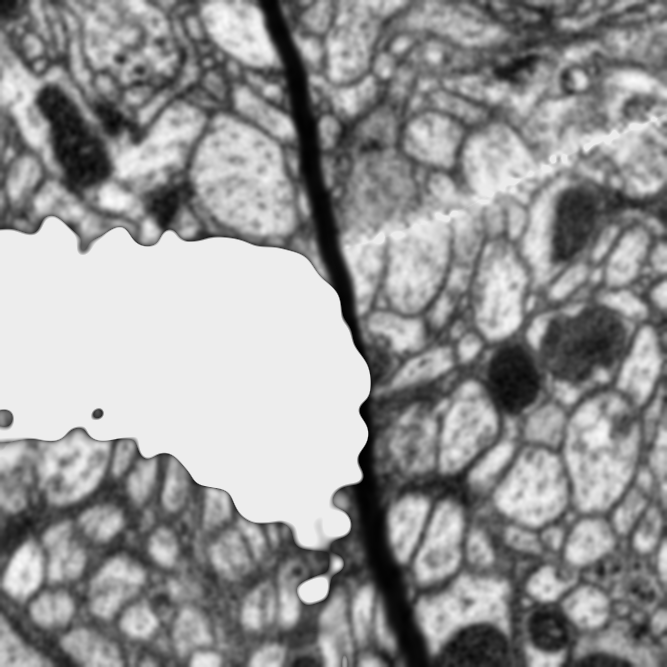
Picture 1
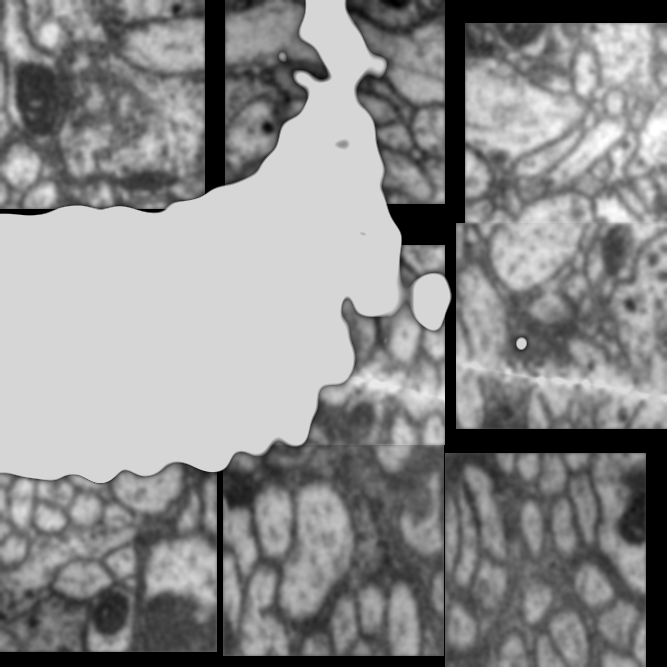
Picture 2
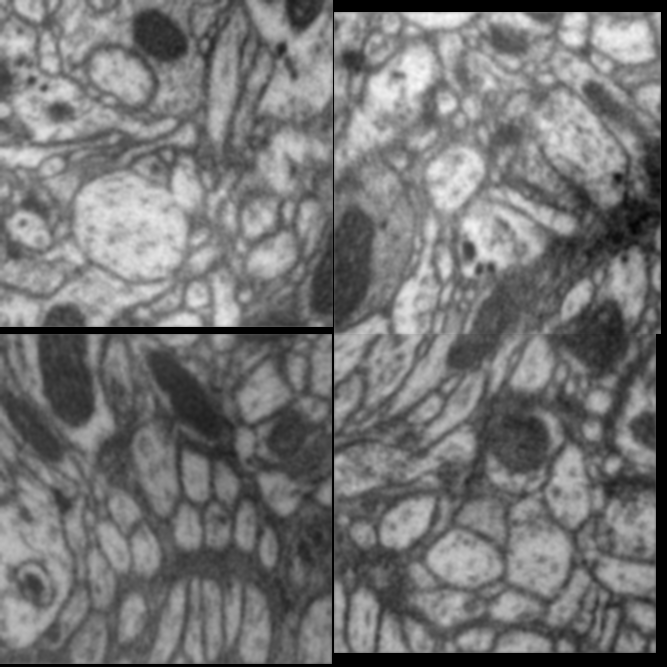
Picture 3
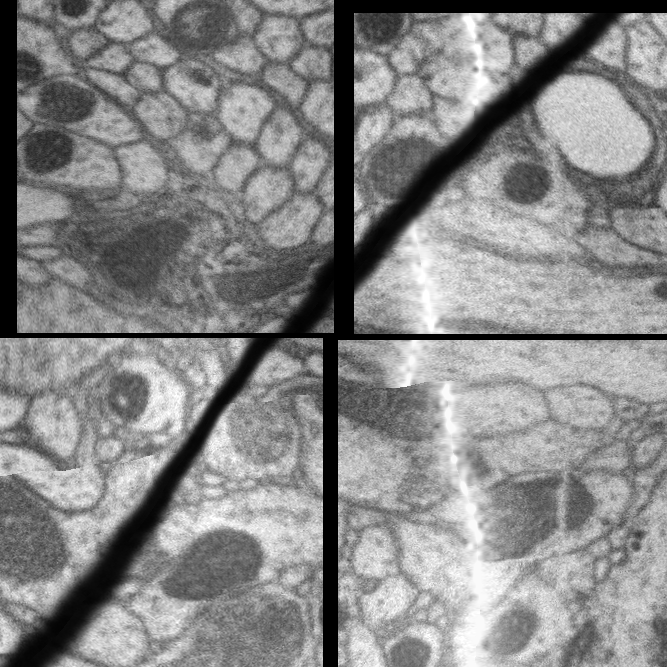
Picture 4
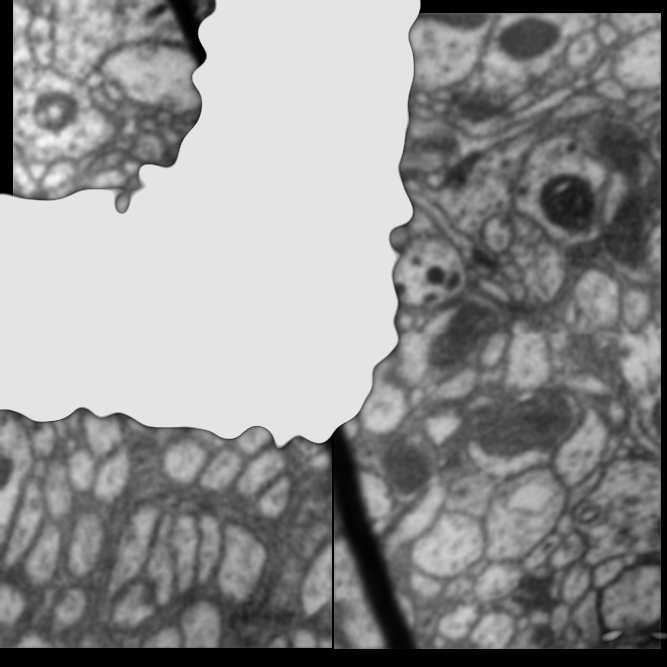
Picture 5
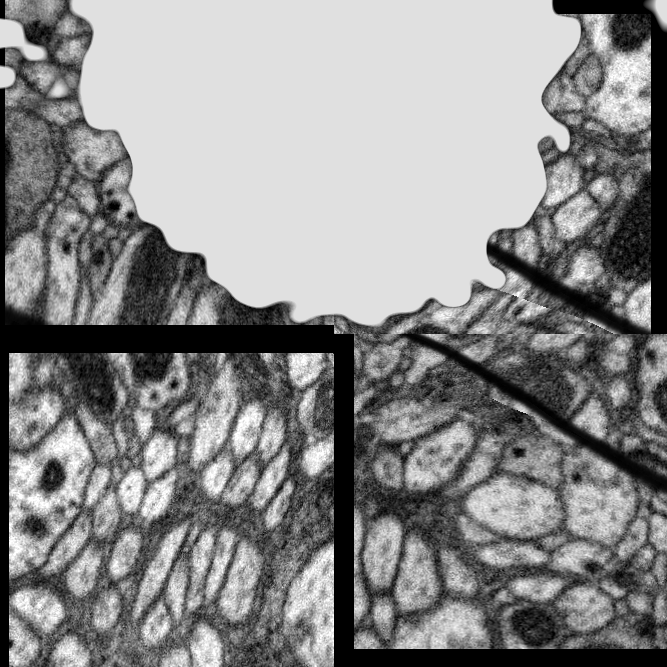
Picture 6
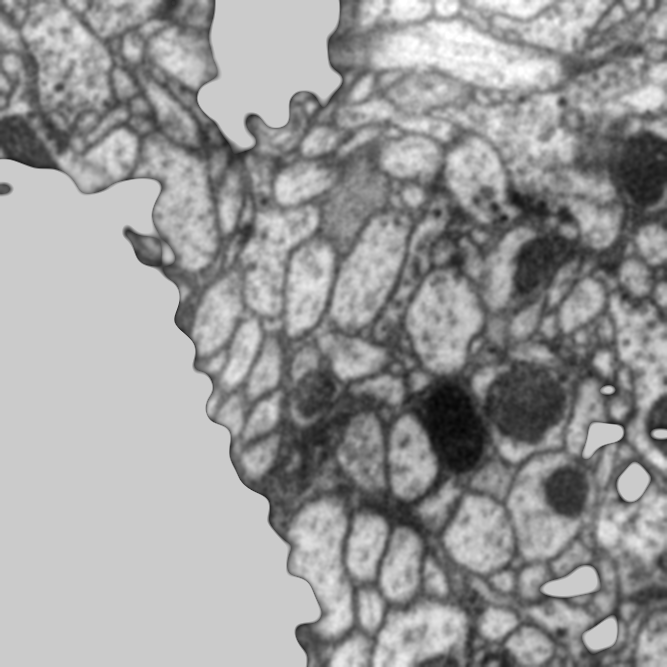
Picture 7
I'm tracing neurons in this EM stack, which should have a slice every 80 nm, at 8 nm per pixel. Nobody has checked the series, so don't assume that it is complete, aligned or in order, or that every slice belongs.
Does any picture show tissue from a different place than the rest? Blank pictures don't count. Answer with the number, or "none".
4

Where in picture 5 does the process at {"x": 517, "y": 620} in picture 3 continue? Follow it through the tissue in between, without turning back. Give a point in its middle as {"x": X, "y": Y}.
{"x": 498, "y": 582}

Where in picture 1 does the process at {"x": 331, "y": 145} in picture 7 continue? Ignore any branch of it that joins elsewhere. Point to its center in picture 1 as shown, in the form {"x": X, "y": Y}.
{"x": 327, "y": 131}

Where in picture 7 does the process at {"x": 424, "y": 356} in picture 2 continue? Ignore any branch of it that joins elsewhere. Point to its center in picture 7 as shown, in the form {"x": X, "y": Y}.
{"x": 266, "y": 375}

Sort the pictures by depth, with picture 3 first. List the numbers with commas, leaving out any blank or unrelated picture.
3, 6, 5, 1, 7, 2

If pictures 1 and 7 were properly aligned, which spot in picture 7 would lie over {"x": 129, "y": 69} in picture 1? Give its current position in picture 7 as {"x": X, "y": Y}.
{"x": 79, "y": 104}

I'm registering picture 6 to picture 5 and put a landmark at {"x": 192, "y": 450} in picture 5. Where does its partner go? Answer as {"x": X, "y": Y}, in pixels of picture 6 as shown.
{"x": 231, "y": 444}

